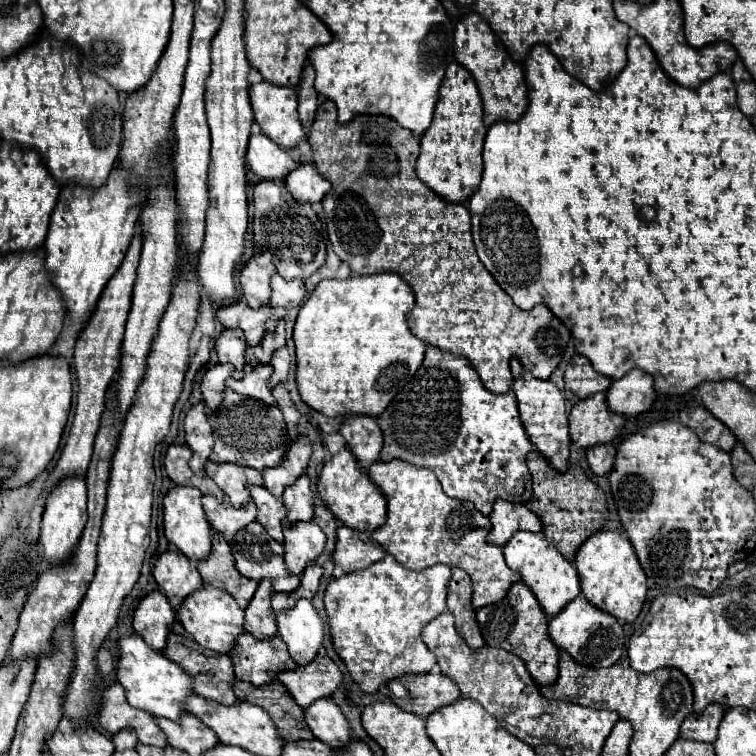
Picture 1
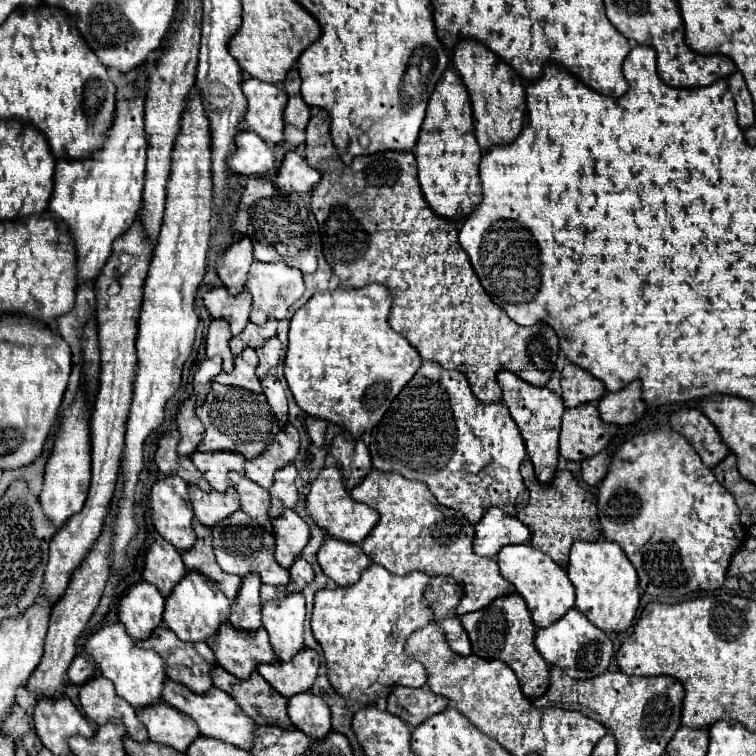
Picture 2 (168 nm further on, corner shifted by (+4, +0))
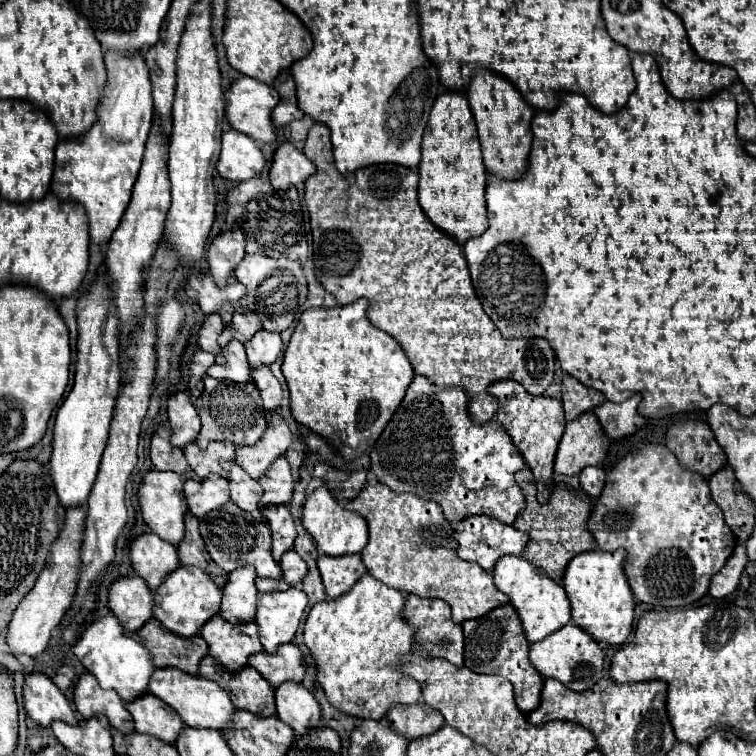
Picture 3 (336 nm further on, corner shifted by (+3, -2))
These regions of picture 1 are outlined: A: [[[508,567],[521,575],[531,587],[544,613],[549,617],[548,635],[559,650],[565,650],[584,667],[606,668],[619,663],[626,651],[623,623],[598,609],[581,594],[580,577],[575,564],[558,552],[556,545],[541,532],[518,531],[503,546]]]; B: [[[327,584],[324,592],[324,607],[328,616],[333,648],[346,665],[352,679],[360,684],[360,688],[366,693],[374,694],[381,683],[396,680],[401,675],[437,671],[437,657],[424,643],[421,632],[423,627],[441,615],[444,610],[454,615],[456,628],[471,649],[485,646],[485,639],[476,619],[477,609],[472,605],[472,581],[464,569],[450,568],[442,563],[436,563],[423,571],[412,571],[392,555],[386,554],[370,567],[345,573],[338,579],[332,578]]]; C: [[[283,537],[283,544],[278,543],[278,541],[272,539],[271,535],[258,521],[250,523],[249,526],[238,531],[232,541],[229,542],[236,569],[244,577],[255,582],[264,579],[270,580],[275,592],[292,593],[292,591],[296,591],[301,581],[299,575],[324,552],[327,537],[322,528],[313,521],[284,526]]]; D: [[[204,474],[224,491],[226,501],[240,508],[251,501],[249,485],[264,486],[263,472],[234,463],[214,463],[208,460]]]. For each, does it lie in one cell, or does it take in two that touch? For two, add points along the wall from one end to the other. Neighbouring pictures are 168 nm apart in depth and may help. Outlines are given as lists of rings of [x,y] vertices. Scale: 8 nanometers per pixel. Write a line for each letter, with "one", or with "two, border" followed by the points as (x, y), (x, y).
A: two, border (581, 594), (575, 596), (549, 618)
B: two, border (451, 568), (446, 592), (447, 609)
C: two, border (283, 544), (283, 561), (285, 566), (291, 572), (298, 575)
D: one

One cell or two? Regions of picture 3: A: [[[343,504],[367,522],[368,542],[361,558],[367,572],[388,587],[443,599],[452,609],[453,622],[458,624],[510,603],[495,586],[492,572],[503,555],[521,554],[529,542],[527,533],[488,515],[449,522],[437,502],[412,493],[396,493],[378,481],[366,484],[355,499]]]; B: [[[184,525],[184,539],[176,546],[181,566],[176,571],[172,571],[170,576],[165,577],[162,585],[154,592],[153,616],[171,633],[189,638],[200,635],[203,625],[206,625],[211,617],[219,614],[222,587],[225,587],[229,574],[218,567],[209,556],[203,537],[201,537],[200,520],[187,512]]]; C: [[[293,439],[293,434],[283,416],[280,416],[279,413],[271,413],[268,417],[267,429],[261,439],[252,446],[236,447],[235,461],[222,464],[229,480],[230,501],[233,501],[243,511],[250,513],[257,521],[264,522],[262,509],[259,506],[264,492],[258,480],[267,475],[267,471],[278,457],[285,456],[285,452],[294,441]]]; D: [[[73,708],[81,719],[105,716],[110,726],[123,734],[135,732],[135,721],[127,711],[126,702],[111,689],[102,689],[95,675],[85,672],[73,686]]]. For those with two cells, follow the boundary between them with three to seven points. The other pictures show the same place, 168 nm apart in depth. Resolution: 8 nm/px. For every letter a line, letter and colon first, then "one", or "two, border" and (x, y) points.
A: two, border (452, 522), (451, 527), (457, 545), (456, 554), (464, 560), (480, 564), (491, 572)
B: two, border (181, 566), (189, 565), (201, 568), (221, 588)
C: two, border (234, 462), (246, 471), (257, 480)
D: one

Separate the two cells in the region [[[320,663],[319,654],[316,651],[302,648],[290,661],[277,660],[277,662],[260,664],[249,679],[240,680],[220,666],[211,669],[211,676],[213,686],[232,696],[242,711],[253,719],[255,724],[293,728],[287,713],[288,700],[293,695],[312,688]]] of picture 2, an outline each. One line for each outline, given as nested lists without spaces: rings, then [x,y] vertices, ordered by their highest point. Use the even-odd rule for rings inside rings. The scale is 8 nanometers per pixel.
[[[302,648],[290,661],[262,663],[256,671],[279,695],[290,700],[293,695],[312,688],[320,663],[316,651]]]
[[[217,666],[211,669],[211,676],[213,686],[232,696],[255,724],[293,728],[287,713],[288,700],[279,695],[257,671],[253,671],[249,679],[240,680]]]

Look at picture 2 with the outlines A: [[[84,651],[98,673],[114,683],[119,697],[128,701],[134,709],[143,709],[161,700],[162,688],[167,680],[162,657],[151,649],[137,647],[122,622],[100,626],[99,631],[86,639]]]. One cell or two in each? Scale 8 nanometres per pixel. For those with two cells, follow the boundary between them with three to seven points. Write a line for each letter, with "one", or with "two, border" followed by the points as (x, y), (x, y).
A: one

